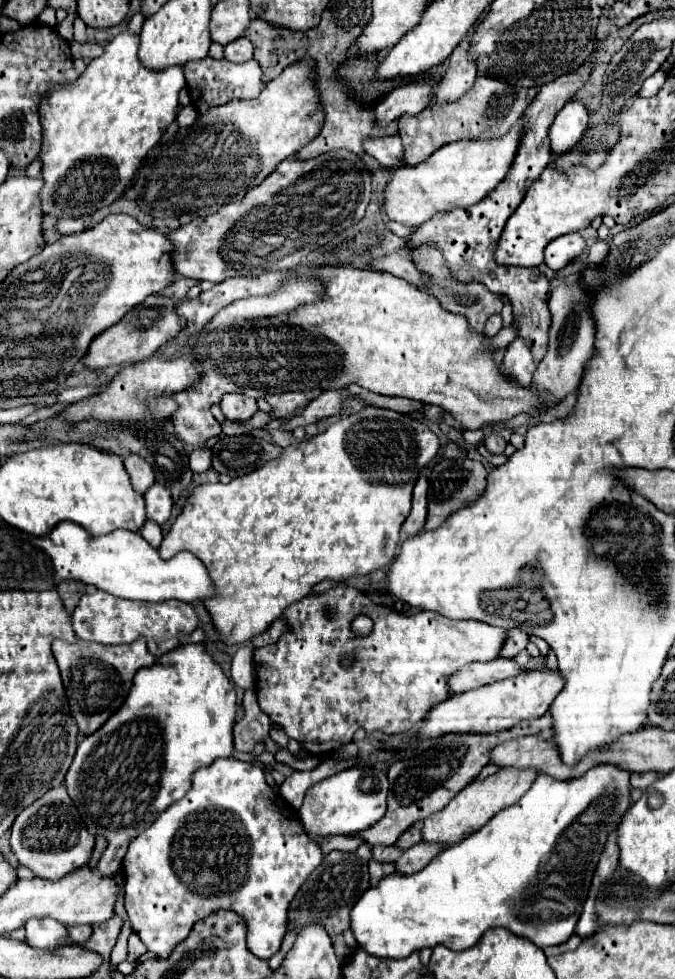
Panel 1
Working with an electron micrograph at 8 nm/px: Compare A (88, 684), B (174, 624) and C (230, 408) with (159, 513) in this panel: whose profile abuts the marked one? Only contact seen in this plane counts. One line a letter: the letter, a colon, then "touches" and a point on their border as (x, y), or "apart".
A: apart
B: apart
C: apart

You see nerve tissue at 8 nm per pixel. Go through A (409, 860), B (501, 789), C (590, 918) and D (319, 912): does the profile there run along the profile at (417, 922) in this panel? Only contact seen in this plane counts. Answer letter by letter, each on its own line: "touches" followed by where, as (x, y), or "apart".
A: touches (422, 868)
B: touches (492, 816)
C: touches (580, 913)
D: touches (354, 906)

